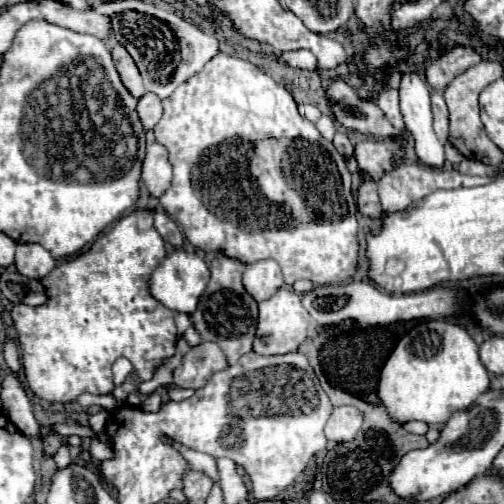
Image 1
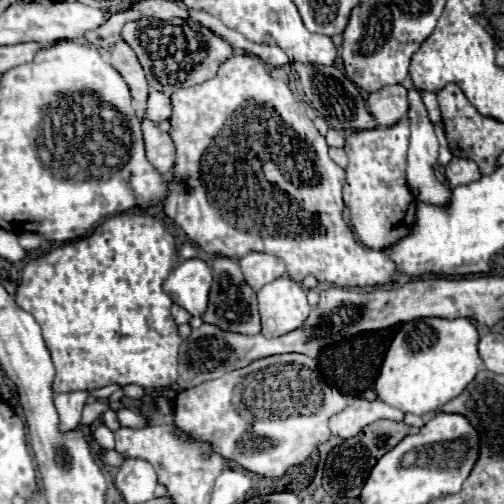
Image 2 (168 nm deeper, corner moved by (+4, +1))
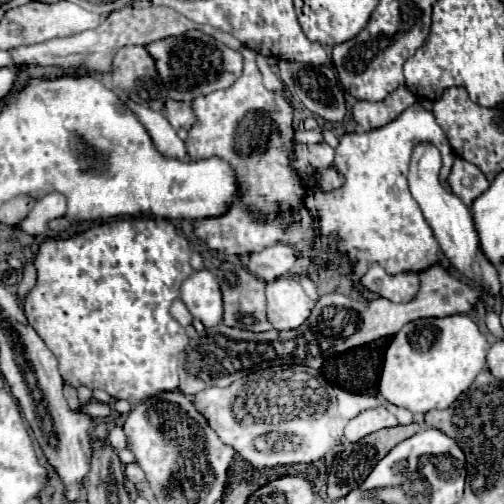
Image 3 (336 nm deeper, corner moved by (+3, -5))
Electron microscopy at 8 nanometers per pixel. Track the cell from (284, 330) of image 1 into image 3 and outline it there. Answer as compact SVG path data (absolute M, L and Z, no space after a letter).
M284 276L266 284L268 322L274 330L294 330L306 322L314 302L302 290L298 278Z

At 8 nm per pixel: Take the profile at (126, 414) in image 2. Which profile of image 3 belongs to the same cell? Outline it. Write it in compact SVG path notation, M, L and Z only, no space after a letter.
M90 402L86 406L80 408L80 412L86 412L90 416L96 416L96 418L108 418L112 414L112 408L108 404L100 404L100 402Z

